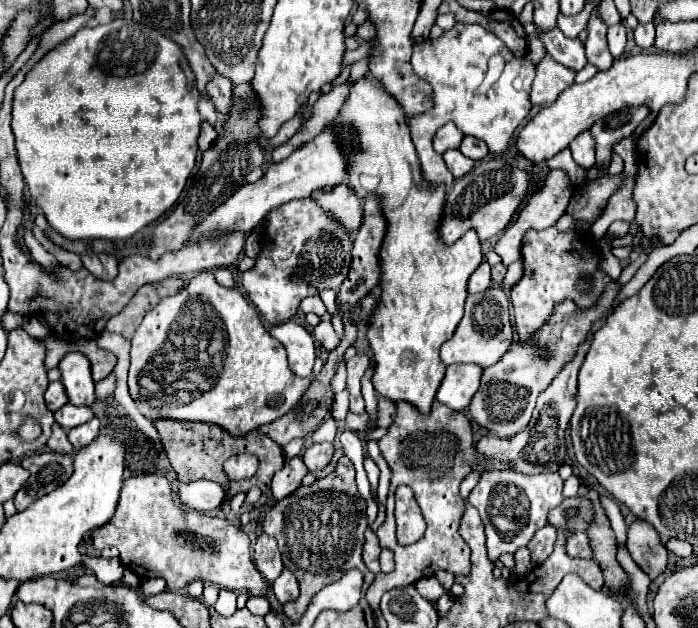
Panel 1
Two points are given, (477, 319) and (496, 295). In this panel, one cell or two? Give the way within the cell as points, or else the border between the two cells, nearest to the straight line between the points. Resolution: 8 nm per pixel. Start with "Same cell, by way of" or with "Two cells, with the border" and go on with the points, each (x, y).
Same cell, by way of (491, 311)

